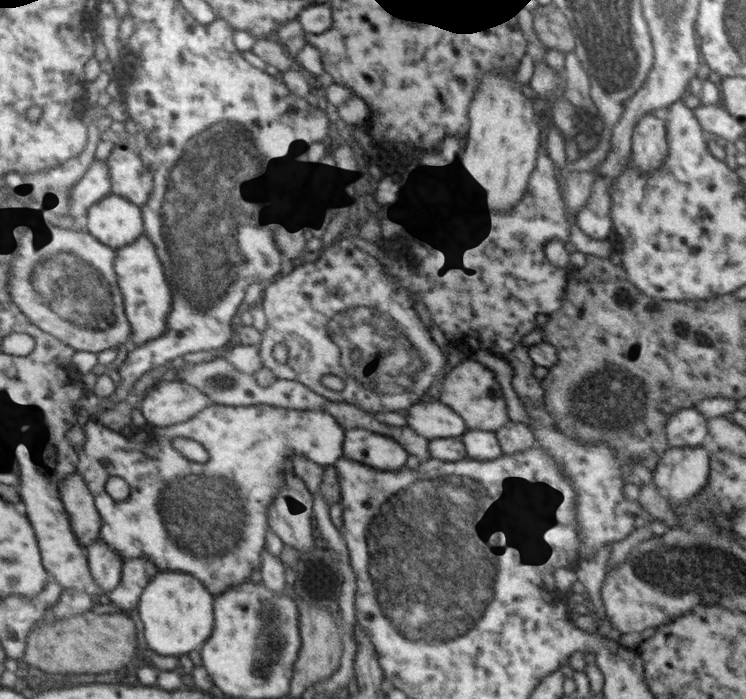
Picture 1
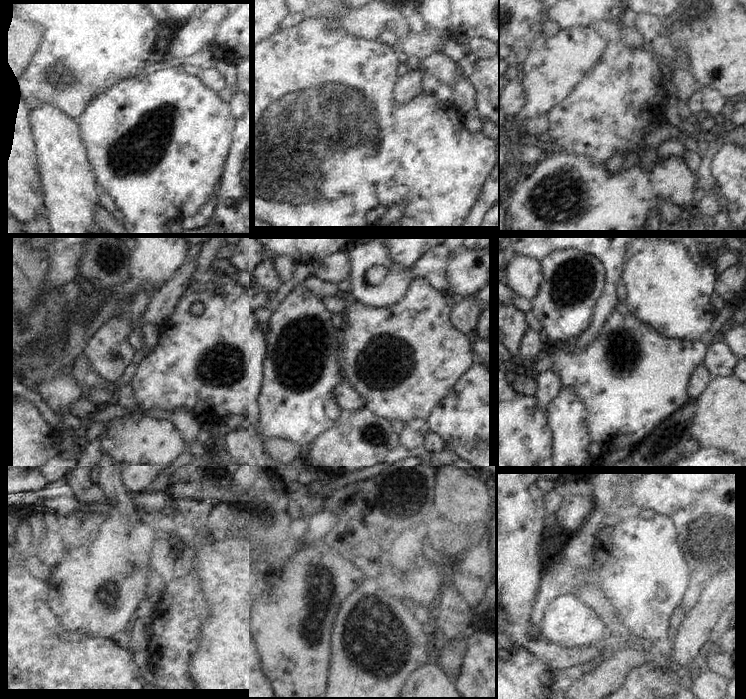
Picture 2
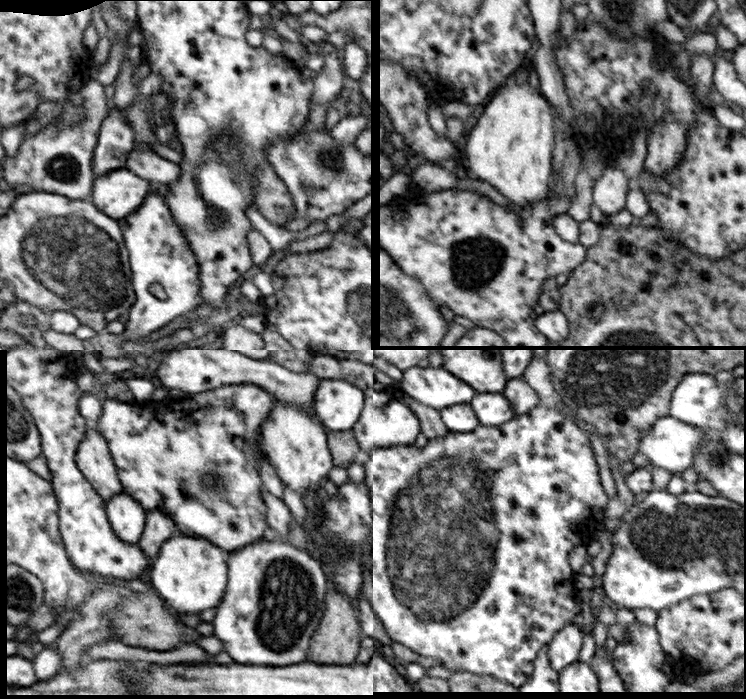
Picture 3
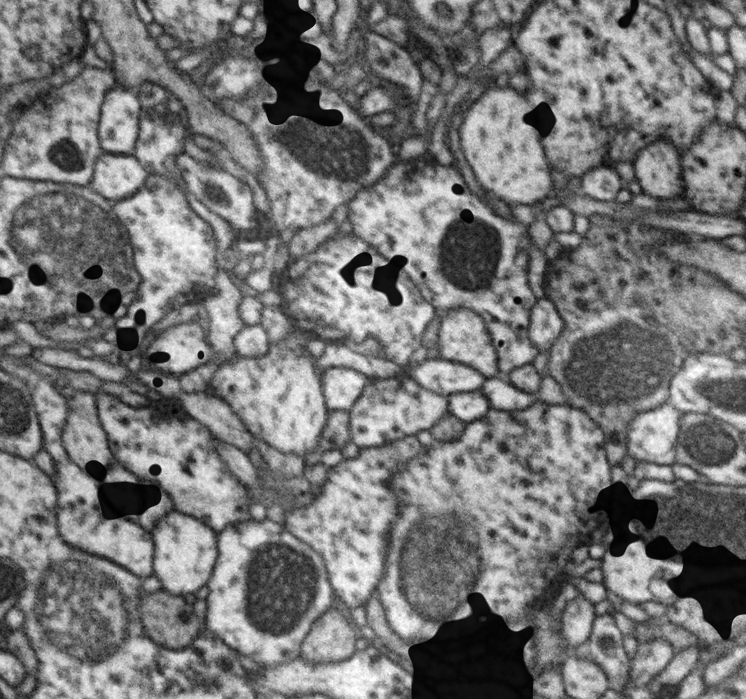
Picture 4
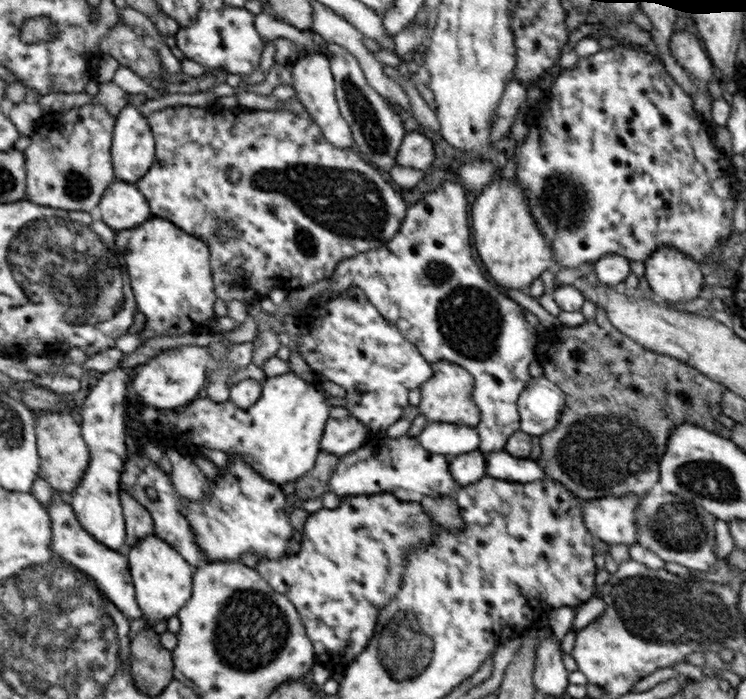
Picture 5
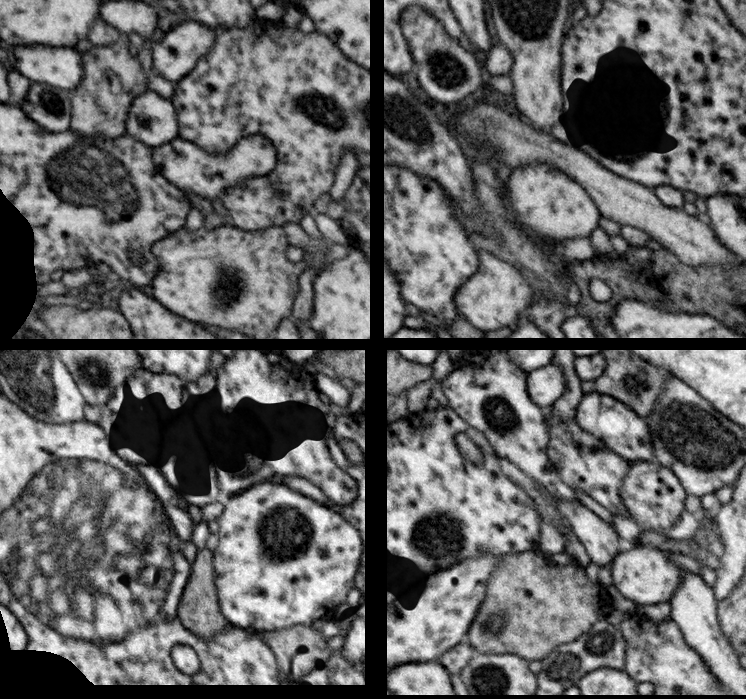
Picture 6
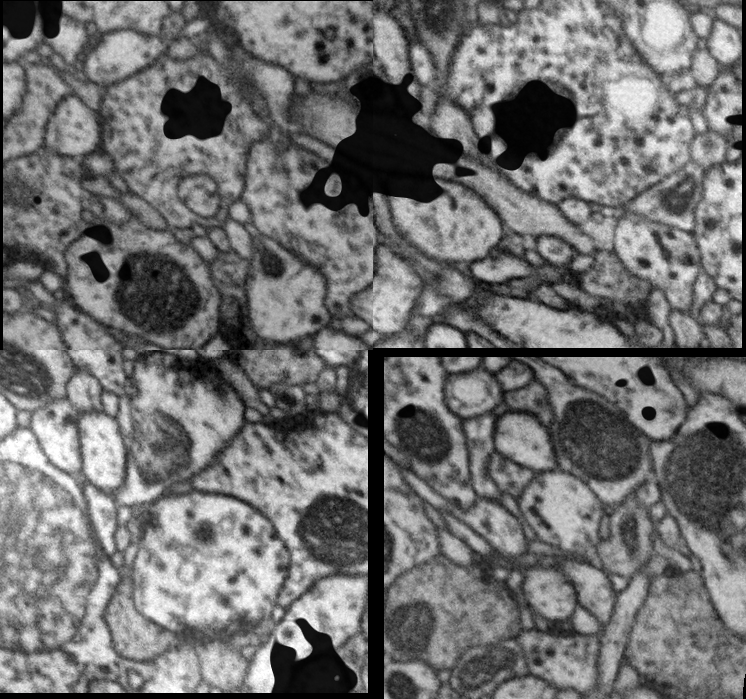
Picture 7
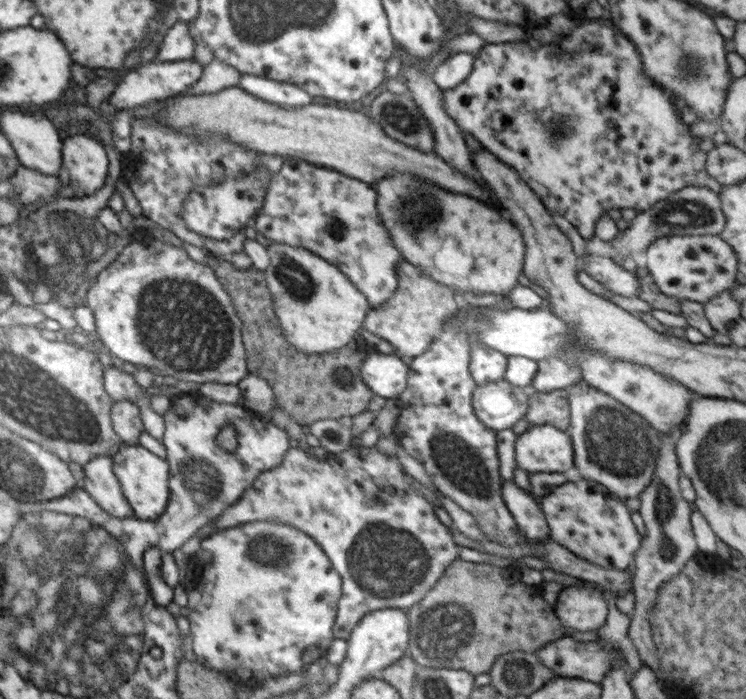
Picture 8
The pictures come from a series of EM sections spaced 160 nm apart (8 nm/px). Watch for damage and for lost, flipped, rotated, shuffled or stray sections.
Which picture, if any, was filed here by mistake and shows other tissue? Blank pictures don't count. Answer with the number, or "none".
2

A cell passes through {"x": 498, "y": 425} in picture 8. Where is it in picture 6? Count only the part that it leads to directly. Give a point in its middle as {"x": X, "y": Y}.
{"x": 546, "y": 386}

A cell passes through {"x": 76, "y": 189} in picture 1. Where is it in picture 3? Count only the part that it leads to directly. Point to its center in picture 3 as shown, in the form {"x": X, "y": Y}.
{"x": 117, "y": 138}

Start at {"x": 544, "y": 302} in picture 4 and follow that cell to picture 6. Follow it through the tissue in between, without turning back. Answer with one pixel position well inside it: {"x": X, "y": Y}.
{"x": 579, "y": 328}

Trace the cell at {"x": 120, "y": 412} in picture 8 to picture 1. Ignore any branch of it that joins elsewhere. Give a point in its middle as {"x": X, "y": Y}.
{"x": 136, "y": 573}

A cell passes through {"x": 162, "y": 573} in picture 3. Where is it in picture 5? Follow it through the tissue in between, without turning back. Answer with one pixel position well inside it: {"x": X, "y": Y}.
{"x": 162, "y": 579}

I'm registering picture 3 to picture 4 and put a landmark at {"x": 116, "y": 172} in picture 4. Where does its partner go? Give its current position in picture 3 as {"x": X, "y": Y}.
{"x": 116, "y": 188}

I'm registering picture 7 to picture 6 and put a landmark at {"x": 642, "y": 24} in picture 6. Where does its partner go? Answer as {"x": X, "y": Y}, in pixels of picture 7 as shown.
{"x": 550, "y": 32}

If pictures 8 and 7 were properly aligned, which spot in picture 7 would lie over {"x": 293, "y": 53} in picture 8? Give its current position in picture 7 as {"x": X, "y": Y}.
{"x": 279, "y": 28}

